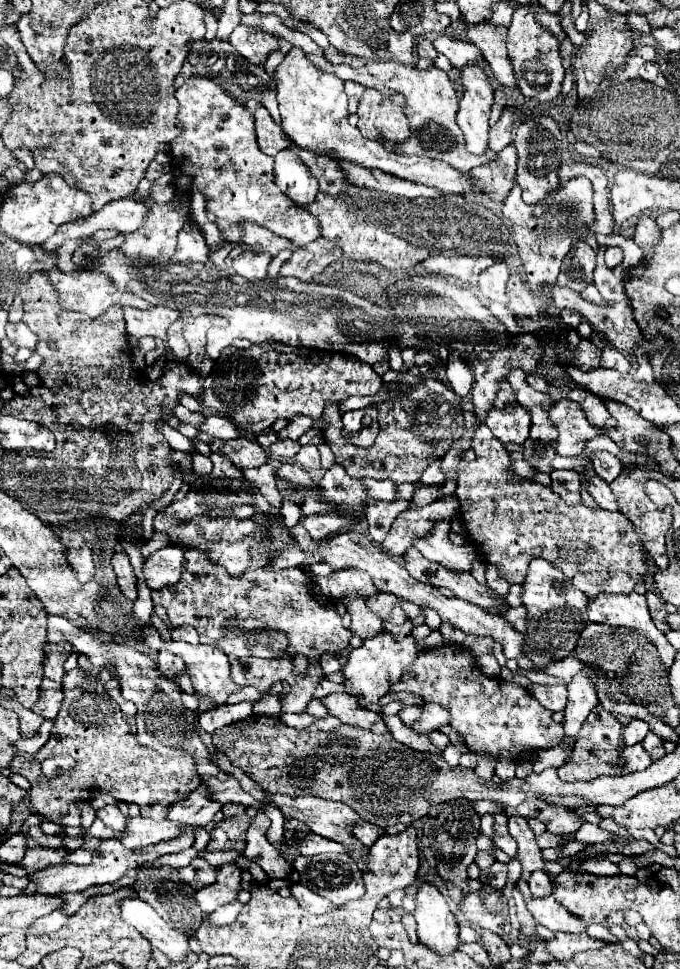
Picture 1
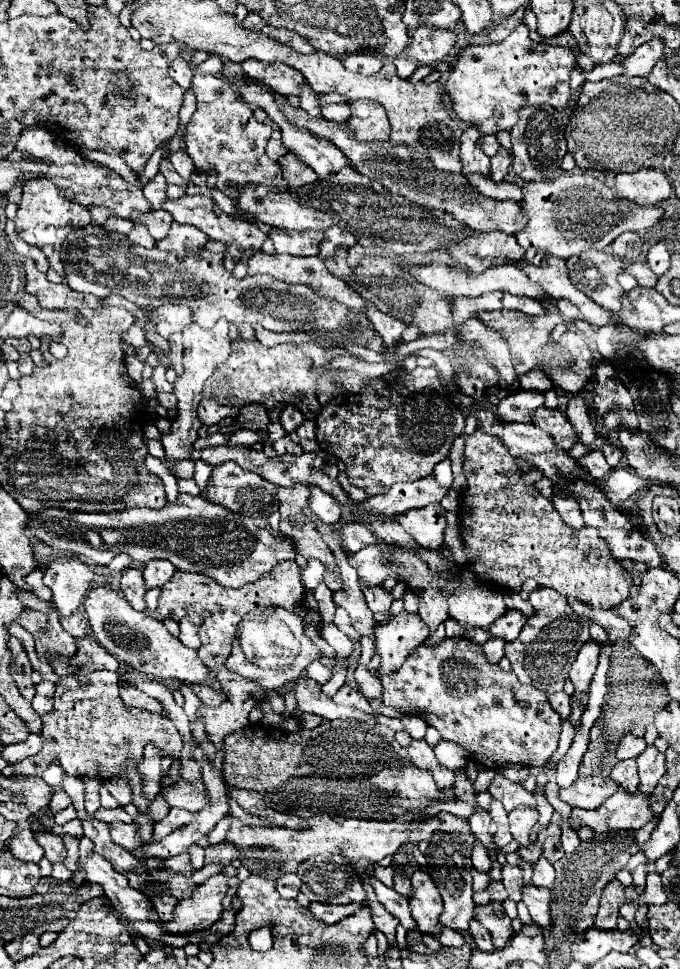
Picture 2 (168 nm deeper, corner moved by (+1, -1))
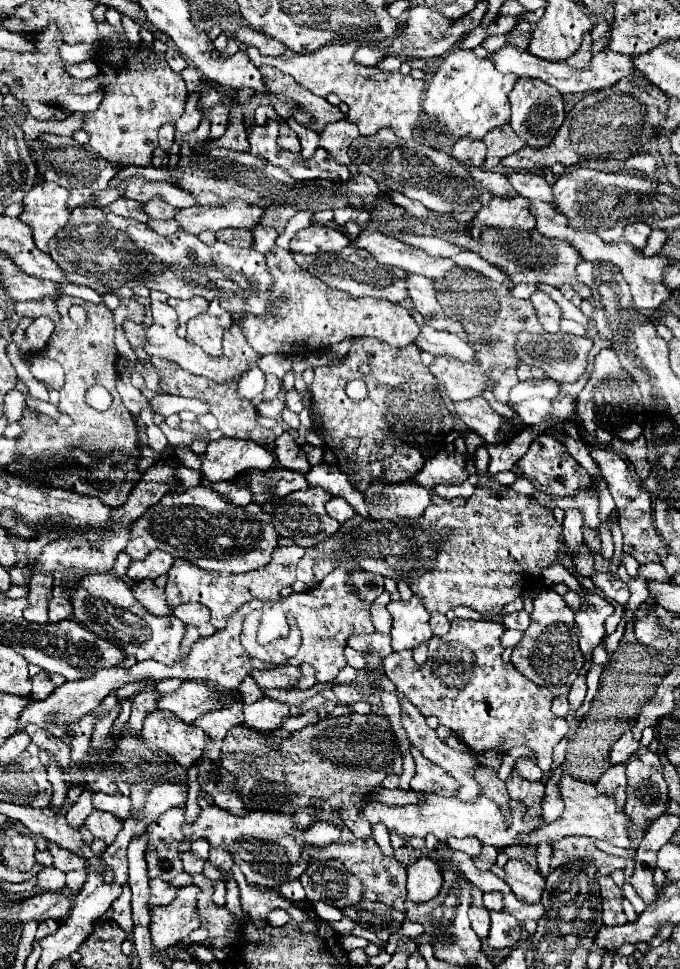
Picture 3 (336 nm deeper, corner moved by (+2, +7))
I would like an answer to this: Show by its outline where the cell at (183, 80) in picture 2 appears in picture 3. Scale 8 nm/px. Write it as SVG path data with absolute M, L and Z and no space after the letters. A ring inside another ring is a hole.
M169 48L169 50L165 52L165 58L167 58L167 62L169 62L171 70L173 70L173 72L177 72L177 74L181 74L181 72L183 72L183 68L187 66L185 58L181 56L181 52L177 52L177 48Z

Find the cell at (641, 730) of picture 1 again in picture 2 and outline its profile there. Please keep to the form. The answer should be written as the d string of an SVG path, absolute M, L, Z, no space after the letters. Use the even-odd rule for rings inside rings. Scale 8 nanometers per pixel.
M626 734L620 744L618 744L618 750L616 750L616 758L618 760L628 760L628 758L636 758L640 752L644 752L646 748L646 742L644 738L636 738L632 734Z

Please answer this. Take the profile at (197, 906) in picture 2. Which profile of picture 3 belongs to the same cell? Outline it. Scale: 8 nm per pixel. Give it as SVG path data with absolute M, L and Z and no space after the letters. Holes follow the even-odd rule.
M189 884L179 888L175 900L167 906L157 906L151 912L151 940L157 950L175 946L193 930L201 928L201 914L197 906L199 886Z

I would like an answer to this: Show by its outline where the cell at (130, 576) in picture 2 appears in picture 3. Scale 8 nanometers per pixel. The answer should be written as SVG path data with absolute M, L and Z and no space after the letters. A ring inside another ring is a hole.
M139 580L137 584L131 584L133 596L147 608L147 612L153 614L171 614L171 608L165 602L163 590L159 590L153 580Z

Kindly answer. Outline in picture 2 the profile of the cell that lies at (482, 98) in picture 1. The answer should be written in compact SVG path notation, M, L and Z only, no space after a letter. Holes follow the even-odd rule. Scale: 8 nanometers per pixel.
M466 128L460 144L460 162L462 174L480 174L490 176L490 158L480 152L480 132L476 128Z

